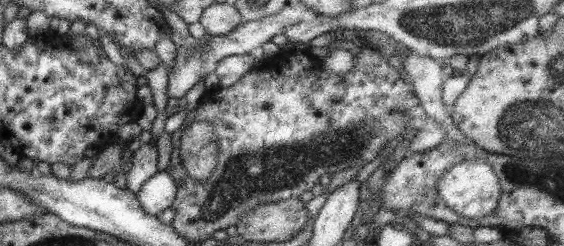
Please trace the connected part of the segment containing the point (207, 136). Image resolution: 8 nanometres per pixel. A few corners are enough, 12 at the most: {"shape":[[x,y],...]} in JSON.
{"shape":[[194,120],[174,138],[179,164],[194,181],[215,168],[218,139]]}

